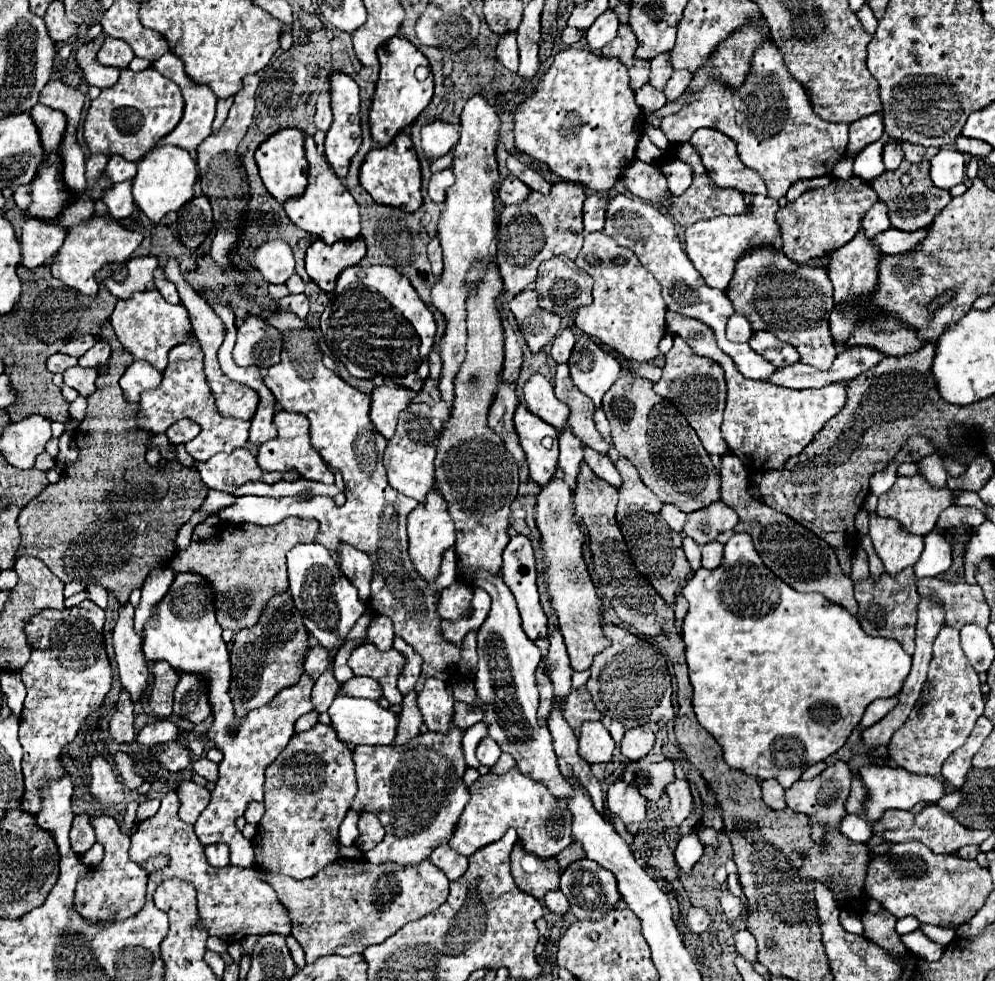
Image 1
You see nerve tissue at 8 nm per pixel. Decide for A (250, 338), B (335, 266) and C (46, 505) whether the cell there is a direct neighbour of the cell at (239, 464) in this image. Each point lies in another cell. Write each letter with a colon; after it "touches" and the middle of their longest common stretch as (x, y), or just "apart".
A: apart
B: apart
C: touches (201, 478)

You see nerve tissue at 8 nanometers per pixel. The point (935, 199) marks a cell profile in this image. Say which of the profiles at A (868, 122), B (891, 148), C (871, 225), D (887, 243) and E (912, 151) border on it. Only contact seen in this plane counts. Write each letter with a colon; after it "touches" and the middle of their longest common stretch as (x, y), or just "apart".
A: apart
B: touches (895, 168)
C: touches (887, 211)
D: touches (907, 230)
E: touches (916, 162)

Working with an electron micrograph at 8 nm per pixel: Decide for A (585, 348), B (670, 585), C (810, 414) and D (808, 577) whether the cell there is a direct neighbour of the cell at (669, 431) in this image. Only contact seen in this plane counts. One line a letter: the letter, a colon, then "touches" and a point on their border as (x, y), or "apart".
A: touches (609, 388)
B: touches (641, 478)
C: apart
D: touches (719, 491)

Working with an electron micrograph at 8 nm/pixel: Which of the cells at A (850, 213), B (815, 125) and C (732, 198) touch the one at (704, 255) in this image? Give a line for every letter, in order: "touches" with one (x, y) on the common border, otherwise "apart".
A: touches (777, 222)
B: touches (771, 198)
C: touches (717, 216)

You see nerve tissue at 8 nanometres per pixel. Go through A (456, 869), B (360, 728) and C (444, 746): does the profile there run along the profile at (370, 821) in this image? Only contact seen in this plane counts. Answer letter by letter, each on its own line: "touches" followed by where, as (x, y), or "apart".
A: apart
B: apart
C: touches (382, 826)

